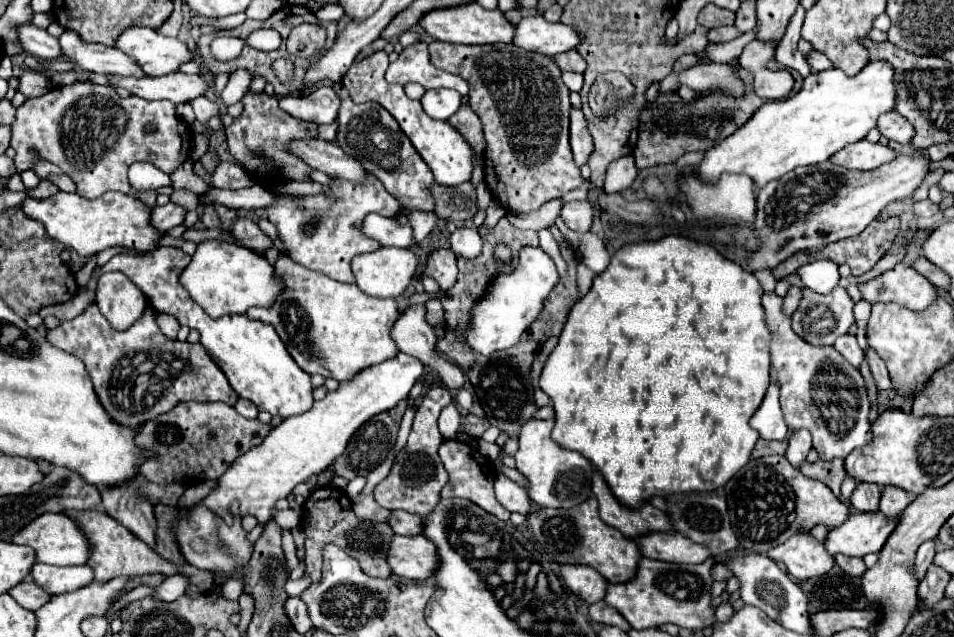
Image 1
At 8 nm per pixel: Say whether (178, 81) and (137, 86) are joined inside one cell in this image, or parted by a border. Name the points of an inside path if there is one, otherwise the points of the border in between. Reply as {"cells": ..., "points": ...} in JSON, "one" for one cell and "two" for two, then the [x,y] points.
{"cells":"one","points":[[157,85]]}

